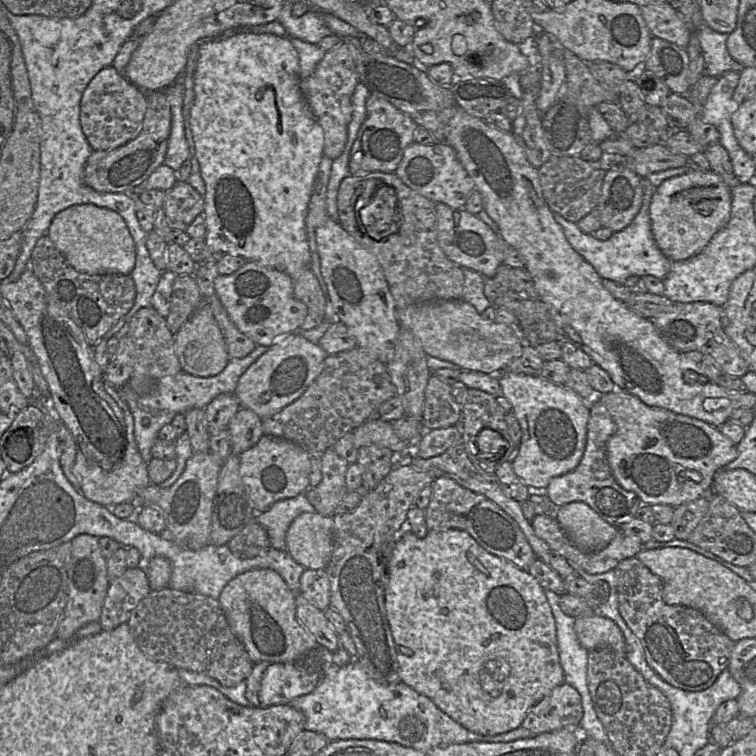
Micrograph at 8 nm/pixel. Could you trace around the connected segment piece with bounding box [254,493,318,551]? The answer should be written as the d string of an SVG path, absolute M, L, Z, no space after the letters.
M301 493L275 502L268 510L257 513L254 518L266 528L270 546L287 551L286 533L289 526L297 516L305 512L318 513L305 493Z

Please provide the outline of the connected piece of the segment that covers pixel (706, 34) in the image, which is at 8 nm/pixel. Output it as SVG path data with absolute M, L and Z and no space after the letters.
M705 23L695 30L704 58L704 74L720 77L729 71L741 72L744 68L727 49L727 33L719 33Z

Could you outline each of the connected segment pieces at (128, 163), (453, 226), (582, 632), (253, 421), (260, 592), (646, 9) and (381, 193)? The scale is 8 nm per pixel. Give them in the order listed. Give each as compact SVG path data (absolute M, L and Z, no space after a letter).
M164 90L145 92L146 110L138 135L111 150L92 151L84 168L84 182L101 193L123 193L143 183L163 164L171 131L172 113Z
M435 202L437 217L438 243L447 256L461 268L477 271L485 278L494 277L498 267L507 256L507 245L502 237L481 221L475 214L464 209L453 209L448 205Z
M596 613L575 619L574 630L583 648L588 651L604 648L626 657L625 638L617 624Z
M240 407L228 424L231 452L241 455L263 436L262 418L254 411Z
M270 568L241 573L223 588L218 601L232 631L243 643L254 664L262 661L294 662L319 646L297 618L295 597L296 593Z
M669 3L642 6L640 11L652 37L671 42L686 50L691 29Z
M379 185L359 210L358 217L373 240L380 241L395 233L399 227L399 208L394 188Z

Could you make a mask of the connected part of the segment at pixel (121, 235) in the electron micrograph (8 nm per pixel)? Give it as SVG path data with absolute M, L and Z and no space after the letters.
M92 204L72 205L54 216L46 236L79 272L130 275L134 269L135 243L124 219L110 209Z

